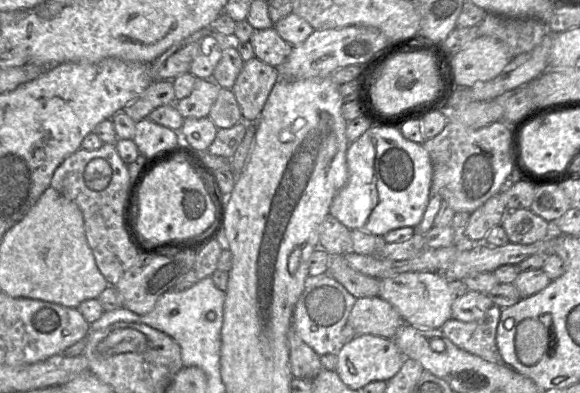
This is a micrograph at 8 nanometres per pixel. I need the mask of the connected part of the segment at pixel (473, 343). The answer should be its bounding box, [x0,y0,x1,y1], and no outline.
[440,305,504,365]

